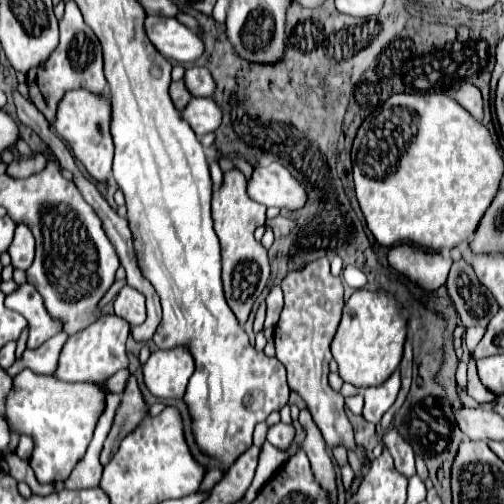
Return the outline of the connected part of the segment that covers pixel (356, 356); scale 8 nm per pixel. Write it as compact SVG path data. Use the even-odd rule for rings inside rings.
M355 291L343 307L335 339L331 341L331 353L339 365L339 377L359 389L381 385L399 367L405 335L407 319L401 315L401 307L391 295L385 291Z

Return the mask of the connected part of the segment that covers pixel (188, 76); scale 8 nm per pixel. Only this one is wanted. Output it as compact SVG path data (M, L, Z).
M205 67L185 69L183 81L187 83L187 91L191 91L191 97L211 97L215 89L215 81Z

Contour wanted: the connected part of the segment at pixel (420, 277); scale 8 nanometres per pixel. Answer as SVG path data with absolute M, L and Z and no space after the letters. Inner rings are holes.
M399 243L387 253L389 265L425 291L437 291L445 285L451 257L445 251L423 251L413 243Z

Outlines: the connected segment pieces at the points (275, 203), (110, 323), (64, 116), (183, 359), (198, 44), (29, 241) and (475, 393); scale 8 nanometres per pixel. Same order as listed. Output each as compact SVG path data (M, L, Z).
M281 163L255 167L253 179L247 185L247 193L253 201L265 207L287 211L297 211L307 203L305 187Z
M101 315L95 323L85 327L83 331L71 335L67 343L63 345L59 367L55 371L55 377L61 381L87 381L87 383L101 383L109 379L119 369L127 367L127 353L125 353L125 341L129 337L129 323L119 319L117 315Z
M75 89L69 91L59 103L57 119L53 123L55 131L69 143L75 159L79 159L87 169L87 173L99 183L107 181L113 161L113 141L109 133L109 121L111 121L111 105L107 95L99 97L85 89Z
M183 347L155 351L143 365L143 381L151 395L159 399L181 399L193 371L193 357Z
M147 15L145 33L155 49L167 59L189 63L199 59L203 53L203 41L199 39L199 35L173 17Z
M19 225L15 231L15 239L9 247L9 255L13 261L15 269L27 269L33 263L33 255L35 255L35 239L31 235L31 231L25 225Z
M469 353L469 363L467 363L467 395L473 397L481 405L489 405L491 397L493 397L493 393L479 381L473 353Z

